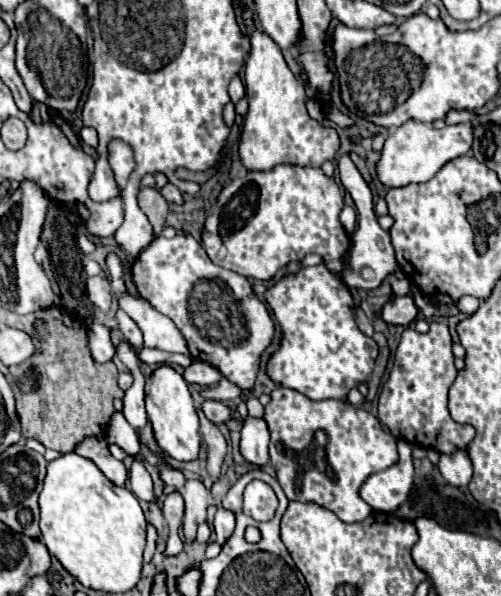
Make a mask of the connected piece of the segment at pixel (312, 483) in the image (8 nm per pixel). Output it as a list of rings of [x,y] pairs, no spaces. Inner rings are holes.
[[[274,388],[270,394],[270,402],[264,406],[264,420],[268,422],[270,430],[270,464],[276,470],[276,478],[288,496],[288,500],[298,500],[298,502],[314,502],[330,512],[334,512],[342,522],[362,522],[372,508],[360,498],[358,488],[362,482],[372,474],[386,470],[388,466],[398,462],[398,452],[396,452],[396,438],[388,432],[382,430],[380,422],[376,416],[366,412],[364,408],[352,406],[346,400],[310,400],[304,398],[304,394],[290,390],[290,388]],[[316,430],[326,432],[328,442],[324,448],[320,448],[314,442]]]

